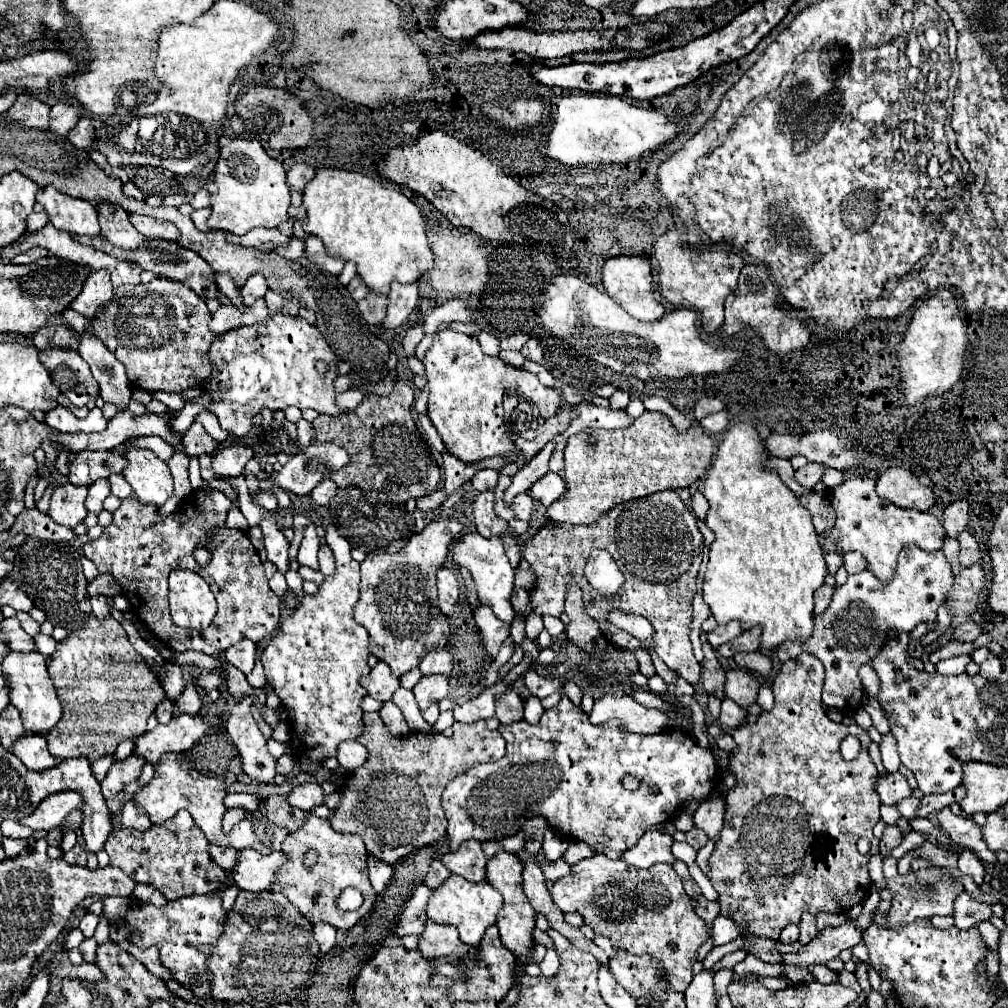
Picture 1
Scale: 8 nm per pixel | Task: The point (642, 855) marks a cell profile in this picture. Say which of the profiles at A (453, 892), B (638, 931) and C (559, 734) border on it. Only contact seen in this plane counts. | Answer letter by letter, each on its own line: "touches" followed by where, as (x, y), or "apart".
A: apart
B: touches (642, 867)
C: touches (637, 840)

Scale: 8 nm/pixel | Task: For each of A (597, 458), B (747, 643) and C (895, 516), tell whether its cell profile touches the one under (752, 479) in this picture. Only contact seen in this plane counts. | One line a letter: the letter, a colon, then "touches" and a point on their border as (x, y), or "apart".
A: touches (711, 461)
B: touches (761, 633)
C: touches (820, 544)

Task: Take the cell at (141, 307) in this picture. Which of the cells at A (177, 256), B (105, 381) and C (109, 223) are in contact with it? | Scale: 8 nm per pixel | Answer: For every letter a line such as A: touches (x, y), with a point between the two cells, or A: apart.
A: touches (184, 284)
B: touches (112, 354)
C: apart

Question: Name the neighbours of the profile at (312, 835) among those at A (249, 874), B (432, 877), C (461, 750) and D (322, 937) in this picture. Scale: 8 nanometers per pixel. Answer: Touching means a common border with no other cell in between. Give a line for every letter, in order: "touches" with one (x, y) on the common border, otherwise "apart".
A: touches (280, 867)
B: apart
C: touches (349, 832)
D: touches (326, 922)

